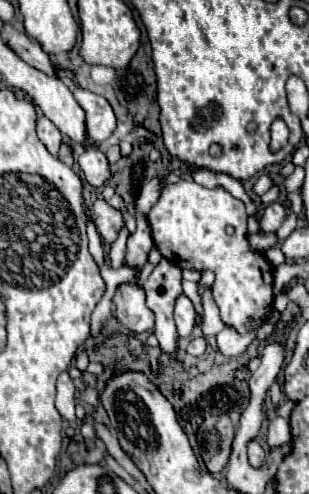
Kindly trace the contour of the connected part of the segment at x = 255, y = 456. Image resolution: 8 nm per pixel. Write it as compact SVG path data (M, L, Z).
M257 441L249 443L249 463L251 463L251 467L261 467L265 463L265 451L261 449L261 445Z

